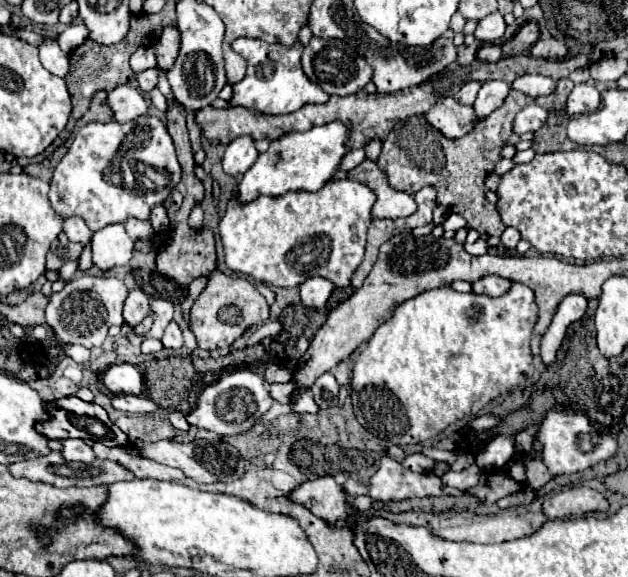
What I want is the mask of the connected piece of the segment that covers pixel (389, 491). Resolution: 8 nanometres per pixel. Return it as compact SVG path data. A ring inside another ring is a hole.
M382 457L380 469L370 479L370 497L376 501L402 501L412 497L462 495L464 491L448 487L434 473L414 473L390 457Z

